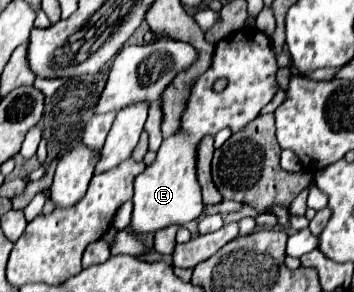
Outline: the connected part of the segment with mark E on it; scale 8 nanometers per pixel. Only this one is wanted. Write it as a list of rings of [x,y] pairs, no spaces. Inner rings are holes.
[[[246,26],[236,34],[216,42],[210,68],[192,82],[180,130],[164,138],[156,160],[134,180],[134,214],[130,226],[138,234],[156,232],[172,224],[182,226],[202,214],[204,204],[196,178],[196,152],[200,140],[204,136],[214,136],[224,128],[230,128],[232,134],[236,134],[248,122],[252,122],[278,92],[276,72],[278,64],[272,52],[270,36],[260,32],[256,26]],[[220,76],[228,80],[228,86],[224,92],[214,92],[212,84]]]

